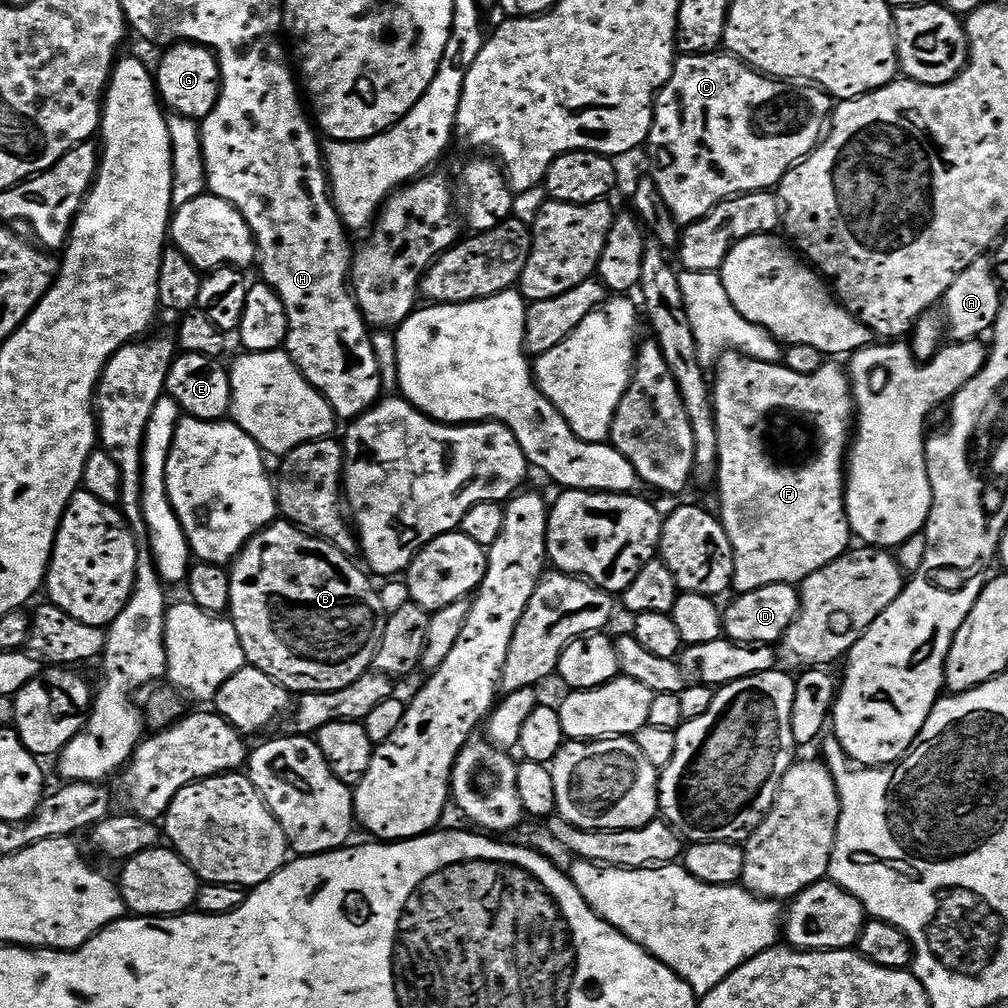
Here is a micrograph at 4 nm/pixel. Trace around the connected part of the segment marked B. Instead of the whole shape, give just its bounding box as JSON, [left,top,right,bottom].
[228,518,386,694]

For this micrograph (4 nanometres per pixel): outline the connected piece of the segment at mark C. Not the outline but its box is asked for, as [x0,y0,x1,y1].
[646,54,834,226]

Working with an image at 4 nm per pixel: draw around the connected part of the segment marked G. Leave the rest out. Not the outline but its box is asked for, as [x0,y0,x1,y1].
[154,44,220,122]

